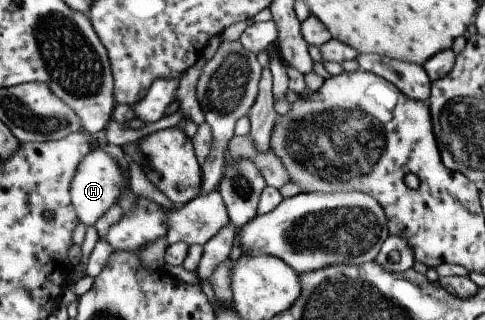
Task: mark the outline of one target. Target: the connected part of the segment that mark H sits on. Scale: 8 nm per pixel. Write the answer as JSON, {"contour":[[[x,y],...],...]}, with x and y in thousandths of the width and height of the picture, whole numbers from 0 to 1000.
{"contour":[[[204,466],[188,472],[159,528],[146,588],[146,631],[155,647],[163,688],[181,709],[194,706],[223,663],[223,650],[231,638],[241,638],[252,594],[256,588],[268,591],[264,572],[260,578],[264,563],[247,513],[227,481]]]}

